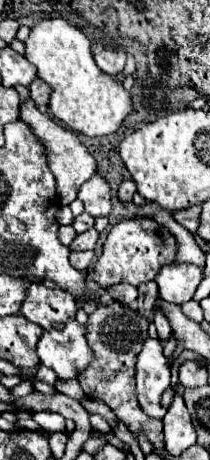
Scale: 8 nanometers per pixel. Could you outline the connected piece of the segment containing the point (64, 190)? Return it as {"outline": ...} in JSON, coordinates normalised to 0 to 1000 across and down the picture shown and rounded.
{"outline":[[[133,215],[95,233],[95,259],[124,263],[124,267],[143,267],[152,280],[162,280],[162,293],[181,293],[210,307],[210,315],[229,324],[229,359],[238,359],[238,372],[248,372],[248,380],[267,389],[267,407],[276,407],[276,433],[286,433],[295,446],[333,446],[371,428],[381,402],[400,393],[419,393],[457,376],[457,350],[448,350],[448,341],[381,311],[381,302],[371,302],[362,289],[343,289],[343,285],[286,276],[276,267],[257,267],[229,246],[190,246],[162,233],[152,215]]]}

